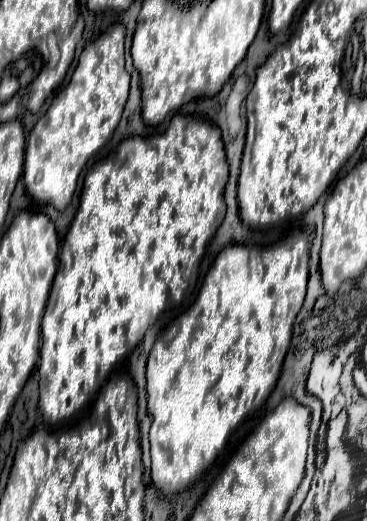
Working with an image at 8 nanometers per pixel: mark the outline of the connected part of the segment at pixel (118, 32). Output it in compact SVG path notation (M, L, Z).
M114 23L94 39L82 53L66 89L54 97L46 115L34 125L24 159L24 185L32 199L64 211L76 191L82 167L116 129L130 91L130 75L124 69L124 37L126 27Z

